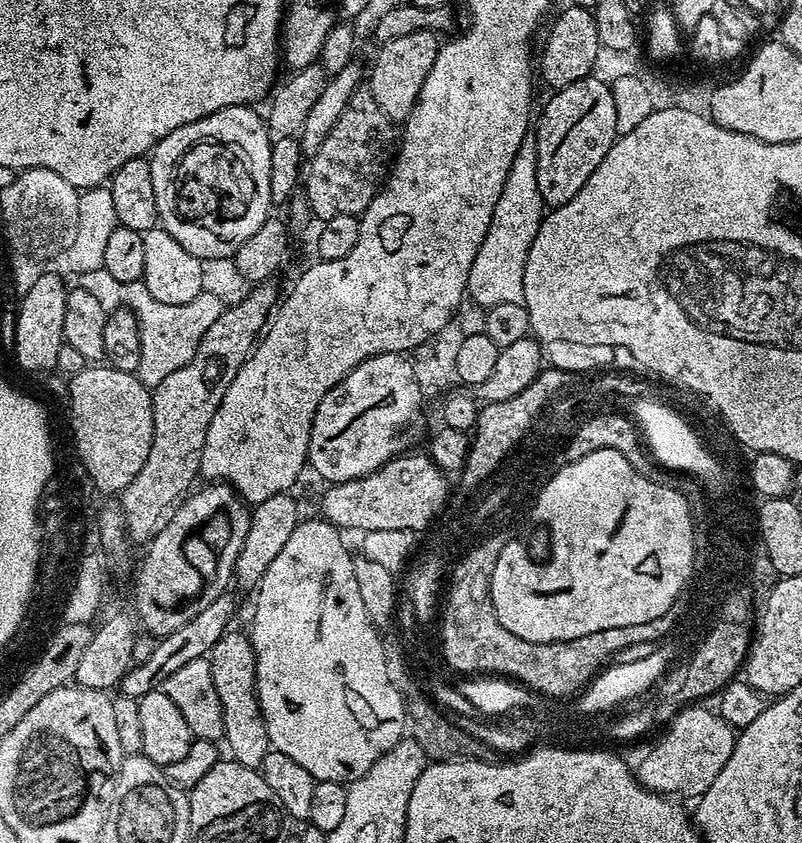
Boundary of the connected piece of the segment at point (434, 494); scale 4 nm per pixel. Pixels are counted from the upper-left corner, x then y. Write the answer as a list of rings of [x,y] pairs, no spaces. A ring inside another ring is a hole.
[[[401,454],[376,472],[342,484],[331,485],[320,500],[323,519],[341,530],[357,528],[360,534],[374,530],[410,530],[419,533],[440,512],[450,496],[449,477],[427,455]]]

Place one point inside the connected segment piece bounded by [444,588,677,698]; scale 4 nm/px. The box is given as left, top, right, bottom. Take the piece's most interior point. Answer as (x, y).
(563, 669)

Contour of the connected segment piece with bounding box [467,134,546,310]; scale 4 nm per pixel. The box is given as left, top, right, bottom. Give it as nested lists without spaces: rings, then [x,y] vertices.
[[[529,134],[522,146],[518,146],[518,154],[514,154],[510,174],[506,174],[502,194],[498,194],[498,202],[494,206],[494,218],[490,218],[490,230],[486,238],[482,238],[482,246],[478,246],[474,266],[470,266],[467,295],[474,303],[481,304],[481,309],[499,306],[501,302],[524,302],[526,262],[545,215],[546,205],[542,194],[538,194],[536,137]]]

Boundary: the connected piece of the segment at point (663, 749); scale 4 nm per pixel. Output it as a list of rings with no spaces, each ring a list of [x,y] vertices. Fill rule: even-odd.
[[[708,706],[681,707],[667,725],[666,731],[668,733],[641,758],[640,768],[638,767],[638,779],[644,787],[669,798],[675,796],[699,798],[704,795],[706,790],[710,790],[710,782],[714,782],[714,778],[718,778],[722,766],[726,766],[726,761],[730,759],[730,754],[736,745],[737,733],[720,717],[719,711],[712,709],[711,712],[710,709],[704,707]]]

